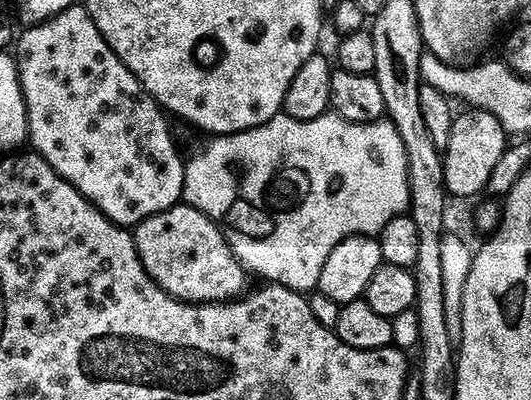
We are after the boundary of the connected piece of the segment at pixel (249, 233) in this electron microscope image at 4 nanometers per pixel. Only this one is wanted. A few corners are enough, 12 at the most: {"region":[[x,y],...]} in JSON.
{"region":[[278,116],[185,162],[250,275],[317,290],[410,213],[388,120]]}

